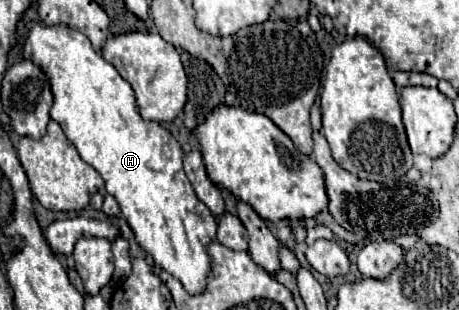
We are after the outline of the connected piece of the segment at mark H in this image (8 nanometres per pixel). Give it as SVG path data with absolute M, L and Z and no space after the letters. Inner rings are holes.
M29 20L29 22L27 22L27 40L25 40L23 48L21 48L21 58L23 58L23 60L31 60L31 62L47 76L47 82L49 82L51 92L53 92L53 98L55 98L53 108L51 108L51 118L63 128L67 140L77 148L79 156L81 156L87 164L91 164L91 166L103 176L107 192L109 192L111 196L115 196L115 200L119 202L121 212L123 212L123 216L127 218L127 222L129 222L129 226L131 226L131 230L133 230L135 240L139 242L139 246L143 246L143 250L153 258L153 262L155 262L157 266L161 266L163 270L171 272L175 278L179 278L179 280L183 282L183 286L187 288L187 292L191 292L191 294L203 292L203 288L205 288L205 284L207 284L207 274L209 274L209 268L211 268L211 260L209 260L209 256L207 256L207 244L215 238L217 222L215 222L215 218L211 216L209 208L195 196L195 192L193 192L193 188L191 188L191 184L189 184L189 180L187 180L187 176L185 176L185 172L183 172L183 150L181 150L179 142L177 142L165 128L161 128L157 122L145 122L145 120L139 116L137 104L135 104L135 94L133 94L131 86L119 76L119 72L117 72L109 62L103 60L103 56L101 56L97 50L93 50L93 46L91 46L91 42L87 40L87 36L83 36L79 30L75 30L75 28L67 26L67 24L43 26L43 24L35 22L35 20Z

